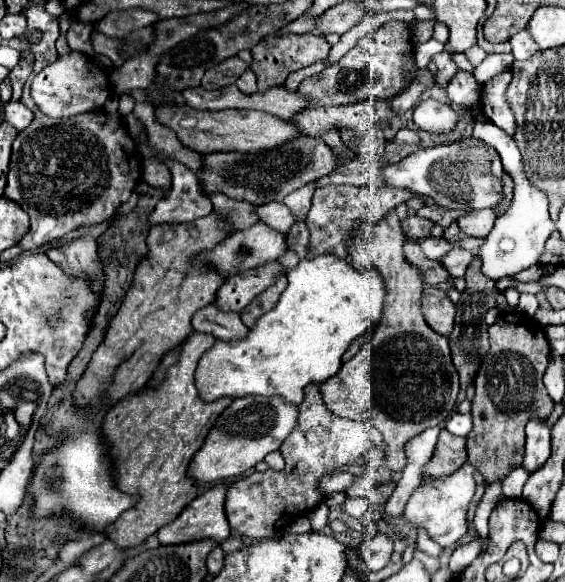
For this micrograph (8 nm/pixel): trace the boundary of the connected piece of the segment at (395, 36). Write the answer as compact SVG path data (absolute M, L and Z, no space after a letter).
M388 21L370 35L362 37L338 63L324 69L320 75L312 75L298 87L302 95L310 97L314 107L322 105L348 105L362 99L392 99L406 89L402 61L404 55L412 51L410 31L412 23L404 25L398 21Z

